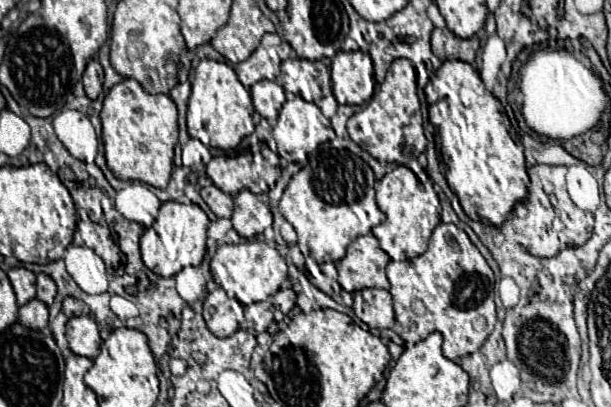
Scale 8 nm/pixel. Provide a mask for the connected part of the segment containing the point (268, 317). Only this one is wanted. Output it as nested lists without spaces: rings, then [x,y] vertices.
[[[257,302],[245,306],[244,314],[246,321],[253,324],[257,333],[266,331],[274,320],[271,305],[266,302]]]

